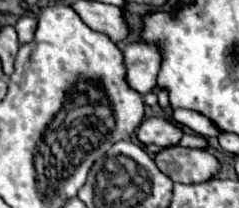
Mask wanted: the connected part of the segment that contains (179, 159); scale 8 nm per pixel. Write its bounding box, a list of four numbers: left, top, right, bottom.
[156,148,220,184]

